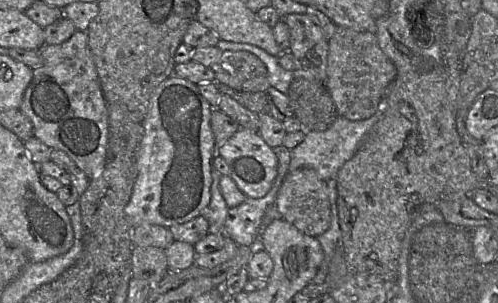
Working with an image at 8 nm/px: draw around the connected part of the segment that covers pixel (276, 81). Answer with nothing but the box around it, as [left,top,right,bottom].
[217,40,293,93]

